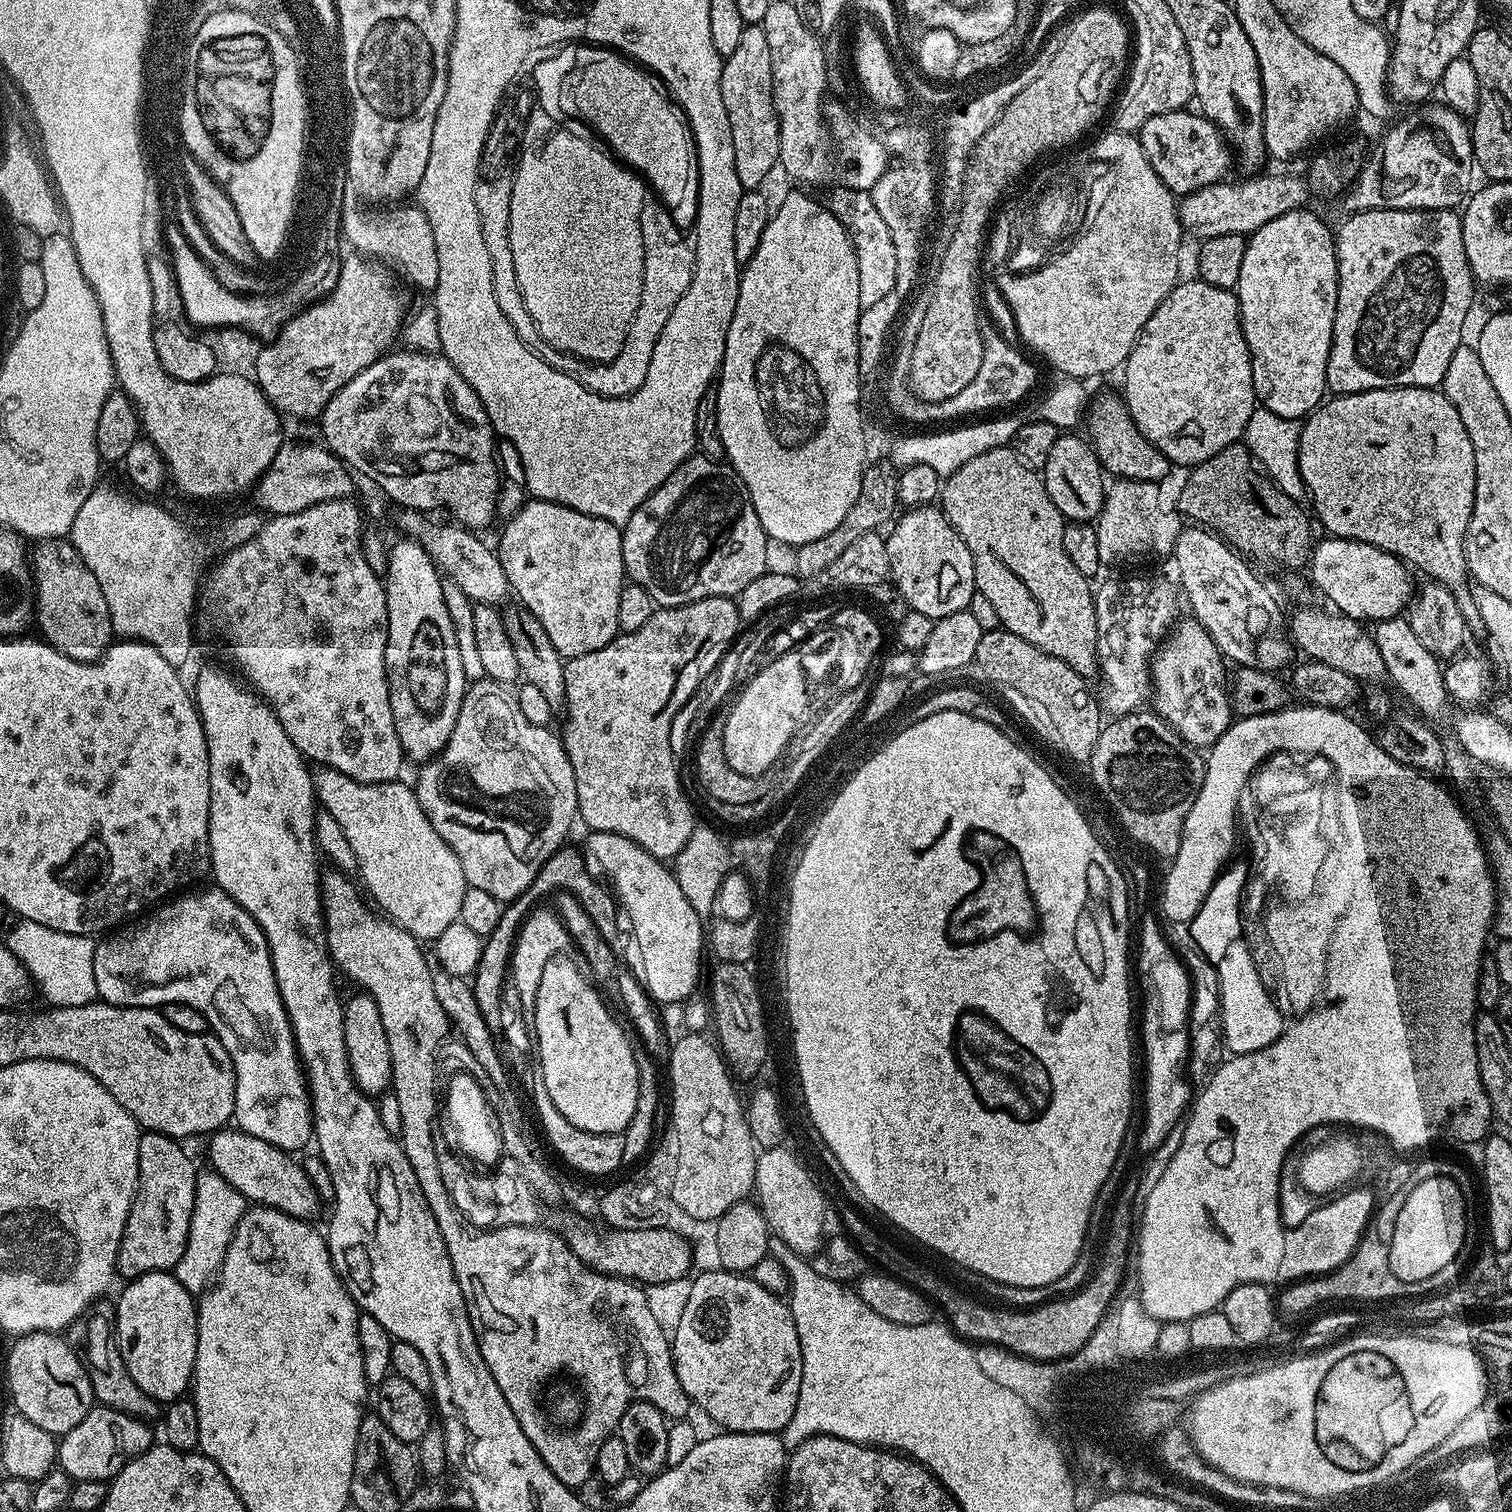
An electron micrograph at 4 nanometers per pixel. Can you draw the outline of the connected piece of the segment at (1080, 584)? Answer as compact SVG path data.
M1011 447L987 450L943 481L938 504L950 526L954 526L962 542L966 542L974 558L976 590L986 594L986 599L993 604L1004 631L1026 638L1030 646L1038 646L1038 650L1054 658L1062 658L1062 662L1078 675L1095 677L1100 671L1100 663L1094 588L1066 554L1063 545L1066 521L1058 506L1050 502L1043 475L1018 462Z

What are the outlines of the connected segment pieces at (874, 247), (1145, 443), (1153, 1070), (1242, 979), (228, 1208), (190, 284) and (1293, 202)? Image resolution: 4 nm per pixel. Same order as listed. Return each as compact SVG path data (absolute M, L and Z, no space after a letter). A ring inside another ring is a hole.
M843 186L836 189L826 199L826 206L842 222L848 231L852 245L858 258L858 282L860 283L860 303L868 307L894 290L894 274L898 274L898 258L894 254L894 238L890 234L890 226L886 226L882 214L878 214L878 206L874 206L871 191L859 192Z
M1102 396L1096 402L1094 400L1086 414L1087 424L1087 435L1105 473L1116 474L1112 476L1119 479L1160 484L1172 471L1169 460L1138 430L1121 397Z
M1164 1036L1158 1042L1150 1042L1142 1048L1146 1064L1144 1086L1144 1127L1140 1130L1138 1146L1144 1154L1158 1149L1167 1136L1183 1121L1194 1098L1194 1090L1188 1079L1187 1062L1190 1055L1189 1040L1182 1044L1182 1036Z
M1242 940L1230 944L1226 948L1225 957L1216 967L1219 976L1221 1028L1225 1049L1233 1055L1240 1055L1256 1053L1272 1045L1284 1031L1286 1020L1261 980L1260 971L1253 962L1251 948Z
M213 1170L197 1171L196 1197L187 1246L174 1269L174 1275L188 1292L203 1293L215 1279L219 1268L224 1263L233 1234L236 1233L240 1220L249 1208L249 1201L245 1200L244 1195L234 1190L234 1186L230 1186L230 1182L226 1182L226 1178L220 1176L219 1173Z
M169 222L164 232L168 235L168 248L172 251L170 268L177 276L177 288L184 303L184 315L204 328L245 328L246 331L253 332L260 342L271 342L299 312L328 295L328 284L320 284L320 280L304 280L304 284L285 283L285 288L277 296L245 296L239 292L231 292L226 290L226 286L222 286L222 282L218 282L218 278L214 278L212 269L193 250L192 243L186 238L179 224Z
M1260 176L1257 180L1244 180L1241 184L1221 182L1202 186L1179 201L1180 226L1185 233L1197 236L1203 242L1218 238L1218 234L1238 234L1247 237L1266 222L1274 222L1287 212L1305 207L1304 199L1310 196L1310 189L1303 179L1296 176Z

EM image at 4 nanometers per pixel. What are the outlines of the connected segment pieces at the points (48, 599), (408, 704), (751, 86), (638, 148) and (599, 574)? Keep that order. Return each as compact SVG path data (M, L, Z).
M67 539L46 540L37 543L35 548L30 556L30 567L34 581L34 624L35 627L40 627L39 635L47 643L53 644L62 654L78 662L89 664L92 660L100 659L113 643L114 633L106 594L102 594L98 578Z
M400 538L389 547L388 568L382 579L388 611L386 666L394 726L405 757L427 762L446 746L462 706L466 691L462 654L458 654L454 622L450 622L444 601L442 573L417 540Z
M750 24L742 30L742 39L738 41L734 54L723 57L724 65L722 66L722 102L726 105L726 114L730 118L730 138L734 138L734 168L738 170L738 180L745 190L756 190L761 187L760 183L771 174L777 171L780 162L780 127L778 118L774 110L774 98L772 97L772 71L770 70L770 45L766 43L766 34L763 27L759 24Z
M614 55L610 58L595 57L585 63L578 78L572 80L571 86L566 88L564 108L569 112L575 112L576 116L588 116L588 120L592 120L592 124L596 124L596 128L600 128L600 132L608 136L608 141L611 141L612 155L621 164L643 177L647 187L667 208L680 229L688 230L695 225L700 189L700 167L696 157L696 143L686 114L672 99L659 76L637 63L615 60Z
M529 499L522 505L519 512L511 517L508 529L500 536L500 548L498 555L502 566L506 570L508 587L520 599L519 603L527 608L538 622L542 622L542 630L546 630L546 635L550 637L550 642L554 642L554 650L558 650L565 658L590 654L594 650L602 650L620 632L618 622L618 598L622 598L622 590L626 583L626 573L624 571L624 559L622 558L622 528L614 522L606 522L606 518L594 518L590 514L582 514L578 510L570 510L570 506L562 506L554 502L545 500Z

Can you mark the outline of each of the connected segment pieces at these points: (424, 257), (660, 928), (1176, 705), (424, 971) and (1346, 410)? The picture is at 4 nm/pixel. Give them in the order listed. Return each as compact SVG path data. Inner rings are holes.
M384 206L372 210L376 211L372 213L349 211L343 217L343 235L360 240L355 248L359 255L387 264L405 285L413 284L431 293L438 282L438 250L434 244L434 230L430 230L430 222L419 206L400 207L404 206Z
M589 831L587 835L587 859L606 877L623 915L628 915L627 923L632 923L630 936L644 963L644 988L657 1005L683 1005L700 984L700 959L706 956L702 918L682 894L675 871L665 861L654 858L622 834Z
M1195 618L1181 619L1151 661L1151 707L1188 744L1197 750L1211 749L1232 725L1230 672L1214 638Z
M340 870L336 872L325 871L322 876L322 903L324 905L324 923L328 934L328 951L332 953L332 963L341 973L344 972L356 984L361 984L365 993L371 994L376 998L376 1004L380 1008L382 1014L382 1026L386 1026L386 1038L390 1042L390 1058L392 1059L392 1086L391 1091L396 1092L396 1108L400 1111L400 1132L398 1128L398 1139L404 1145L404 1153L410 1162L410 1166L414 1166L414 1174L418 1178L421 1186L428 1184L428 1172L436 1172L440 1168L440 1156L436 1153L436 1114L438 1118L438 1100L436 1104L436 1051L440 1048L440 1043L444 1040L444 1035L447 1034L448 1028L450 1032L450 1021L446 1010L442 1010L442 1002L438 1002L438 998L434 994L434 982L432 981L432 968L428 960L424 957L421 941L399 924L391 919L385 918L383 915L375 916L366 905L360 901L360 896L356 893L356 888L347 880L345 873ZM352 911L356 911L356 917L353 920L348 920L348 915Z
M1379 388L1354 394L1336 394L1325 399L1320 407L1303 421L1298 446L1298 471L1301 472L1302 482L1305 484L1307 499L1312 502L1311 511L1315 519L1320 520L1329 537L1366 542L1378 550L1389 552L1391 556L1397 556L1399 560L1404 561L1405 565L1425 572L1428 575L1425 577L1429 581L1446 585L1462 610L1462 618L1468 623L1471 637L1473 635L1480 640L1487 637L1482 614L1478 614L1478 606L1474 606L1472 601L1472 589L1464 553L1466 526L1474 510L1474 486L1476 485L1474 446L1470 442L1470 434L1466 434L1466 426L1462 426L1462 418L1458 418L1458 410L1454 410L1451 402L1444 397L1443 391L1434 388Z

